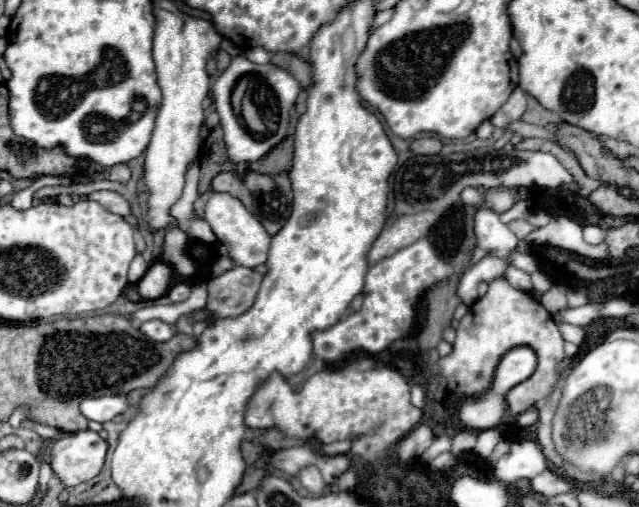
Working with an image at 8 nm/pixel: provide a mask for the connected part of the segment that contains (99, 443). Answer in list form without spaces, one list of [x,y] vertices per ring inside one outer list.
[[[91,429],[71,431],[51,441],[51,469],[65,487],[91,481],[99,475],[109,443]]]

